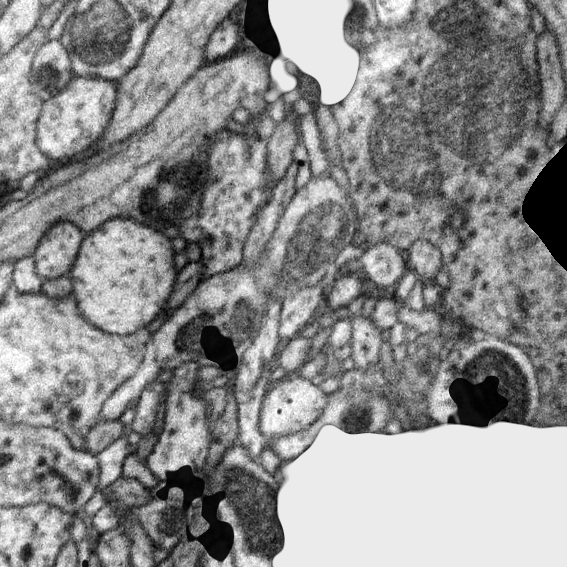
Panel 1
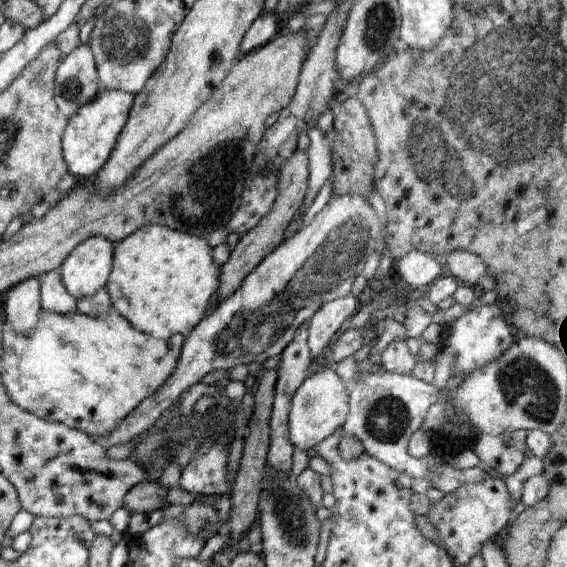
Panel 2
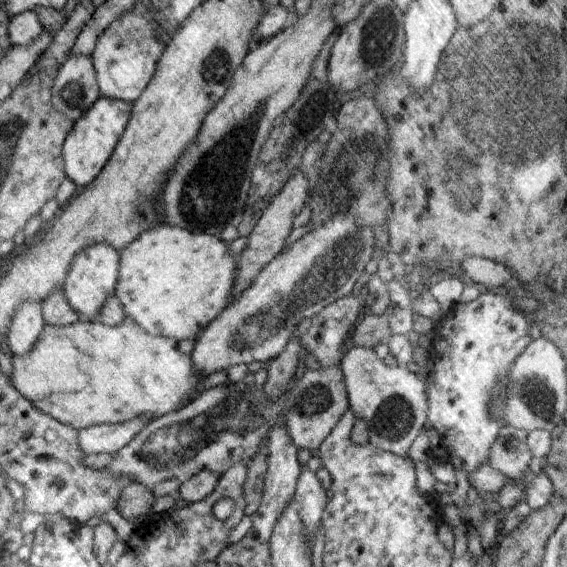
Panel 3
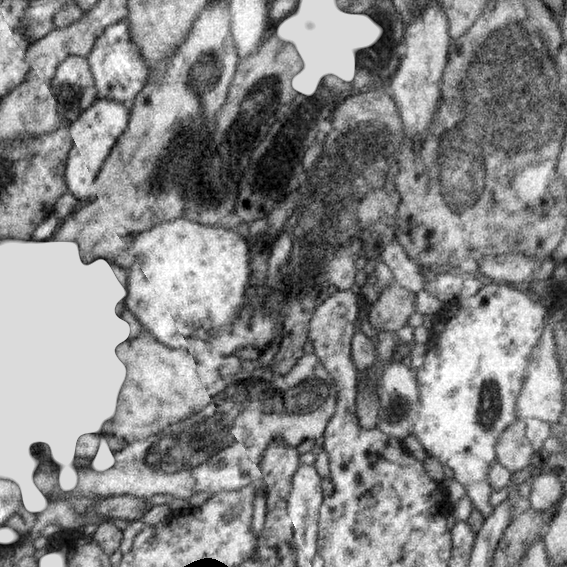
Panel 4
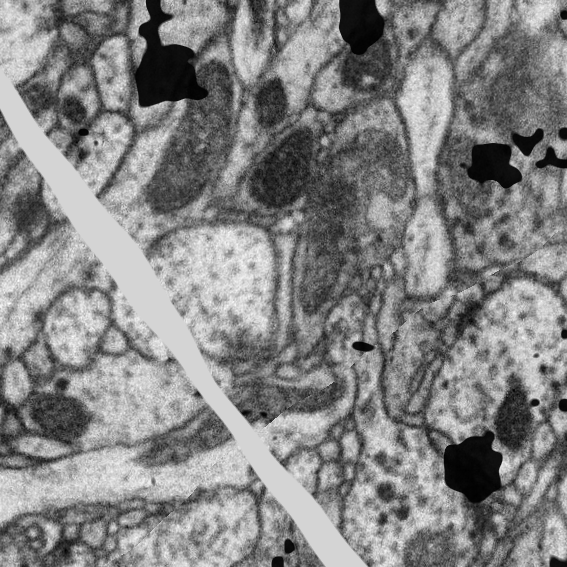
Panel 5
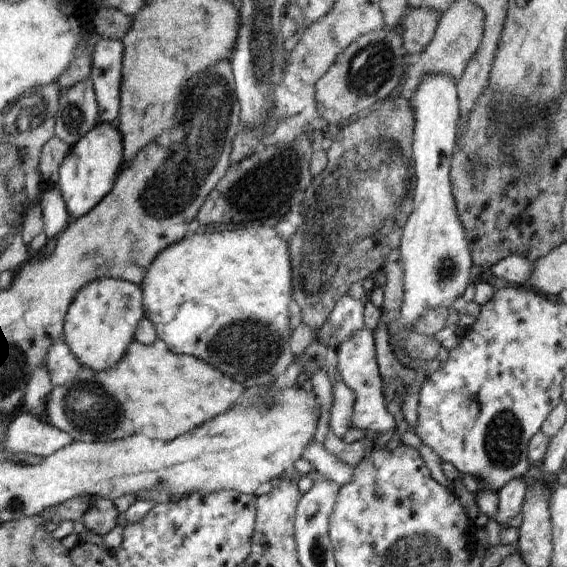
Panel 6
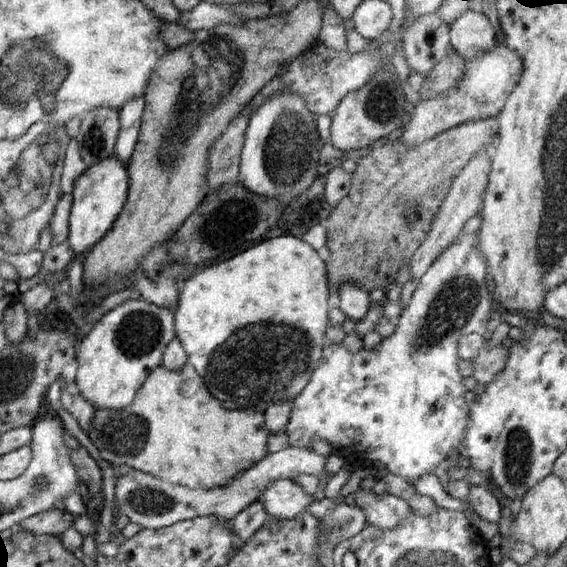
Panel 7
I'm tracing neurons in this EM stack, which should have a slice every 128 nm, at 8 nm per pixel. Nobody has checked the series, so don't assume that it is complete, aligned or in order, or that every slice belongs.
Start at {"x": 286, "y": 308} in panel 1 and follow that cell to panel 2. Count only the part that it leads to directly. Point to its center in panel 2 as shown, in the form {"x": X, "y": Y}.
{"x": 328, "y": 320}

